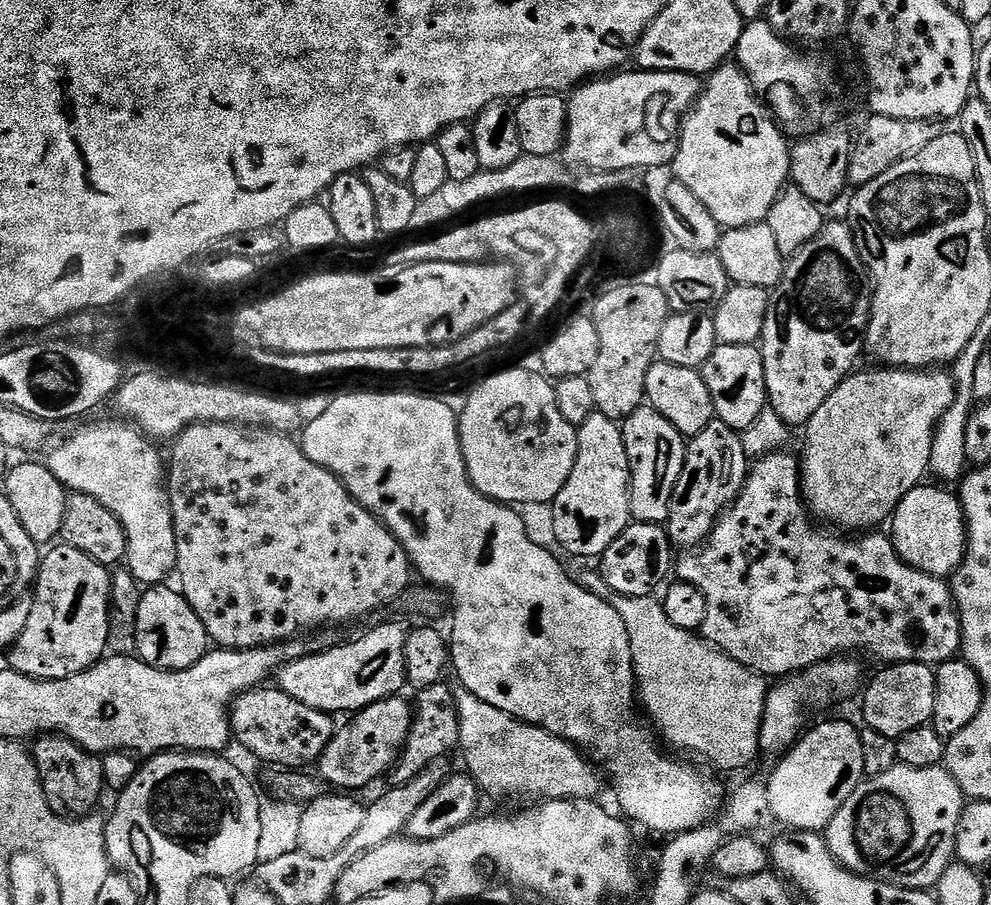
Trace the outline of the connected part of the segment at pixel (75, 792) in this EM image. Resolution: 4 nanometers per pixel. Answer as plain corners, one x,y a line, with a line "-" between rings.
44,734
31,745
30,755
36,762
36,769
44,782
44,796
55,812
67,814
72,818
87,816
106,792
104,775
102,774
103,759
99,755
87,752
65,736

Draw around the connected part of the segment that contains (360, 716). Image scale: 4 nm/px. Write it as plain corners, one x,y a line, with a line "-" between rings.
397,694
374,702
355,713
345,728
344,725
337,727
318,761
318,775
325,785
332,787
333,784
336,790
356,790
352,788
364,788
387,773
408,740
408,730
412,725
414,708
404,698

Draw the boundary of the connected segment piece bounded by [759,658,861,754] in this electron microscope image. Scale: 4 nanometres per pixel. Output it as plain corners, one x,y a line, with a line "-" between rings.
833,658
814,664
802,672
795,673
779,682
773,683
768,690
762,726
759,728
759,746
766,753
783,754
796,743
805,731
804,711
815,700
844,700
861,687
860,668
852,658

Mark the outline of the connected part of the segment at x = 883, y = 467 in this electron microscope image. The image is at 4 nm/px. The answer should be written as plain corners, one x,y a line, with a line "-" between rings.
876,366
873,372
853,371
843,382
832,391
830,398
814,410
814,414
808,420
804,432
804,456
799,457
800,462
800,491
802,499
808,506
809,513
817,521
827,522
840,530
847,530
852,534
860,534
865,530
876,530
881,527
880,523
891,521
893,512
896,511
898,502
910,494
910,490
921,487
923,476
929,475
931,446
934,445
934,436
939,420
944,412
955,400
956,384
952,380
952,373
948,370
917,370
914,368
889,368

